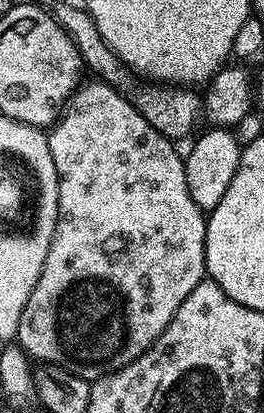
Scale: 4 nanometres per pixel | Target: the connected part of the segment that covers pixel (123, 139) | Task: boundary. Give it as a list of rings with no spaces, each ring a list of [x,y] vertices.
[[[104,83],[94,84],[84,84],[76,92],[69,108],[62,114],[60,120],[50,126],[48,133],[51,134],[48,137],[46,134],[45,137],[46,152],[47,149],[51,152],[49,165],[53,170],[54,180],[57,182],[59,218],[55,224],[53,239],[49,243],[49,251],[45,255],[45,263],[41,267],[41,275],[37,279],[37,287],[33,287],[33,291],[25,303],[25,311],[21,311],[17,334],[17,343],[30,358],[45,363],[66,363],[71,372],[88,379],[101,377],[105,373],[112,372],[113,367],[136,361],[169,324],[177,307],[189,295],[189,291],[193,291],[193,287],[197,287],[197,283],[205,280],[207,271],[205,263],[207,217],[193,203],[193,199],[189,195],[185,183],[184,158],[175,150],[176,142],[167,138],[161,131],[157,131],[156,127],[151,127],[141,112],[117,95],[117,92],[110,86]]]

